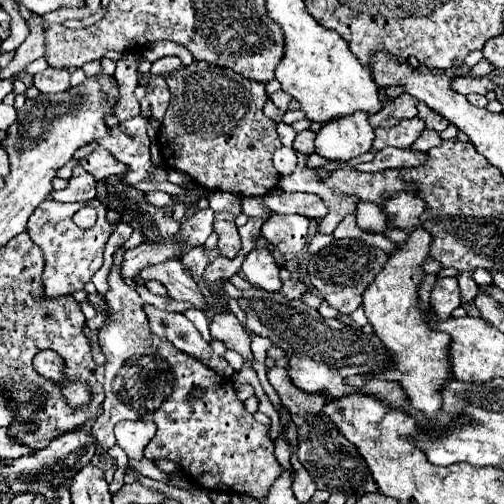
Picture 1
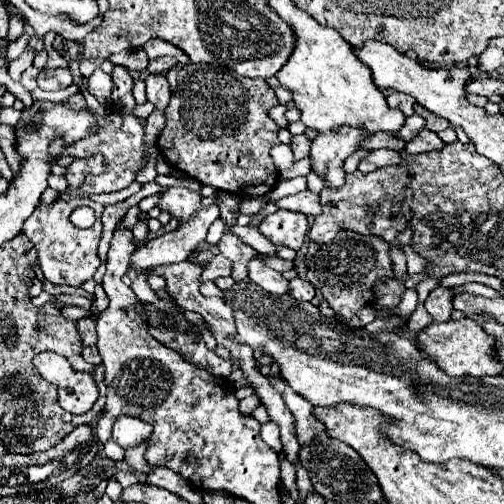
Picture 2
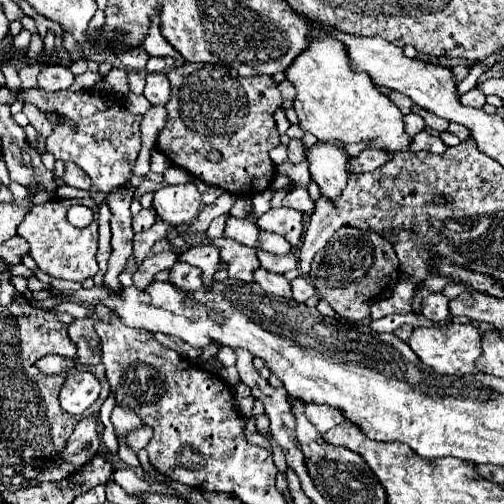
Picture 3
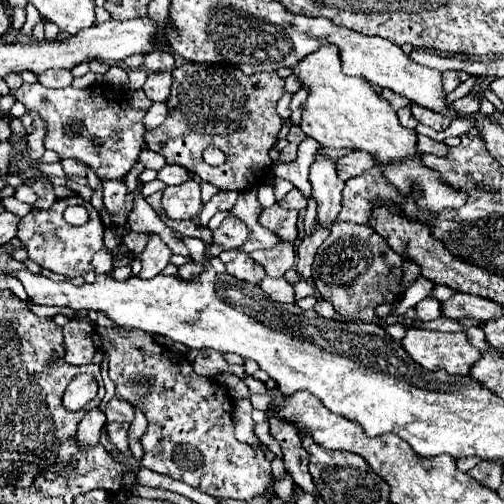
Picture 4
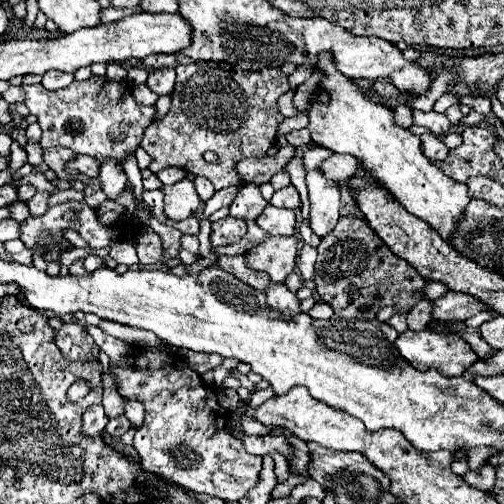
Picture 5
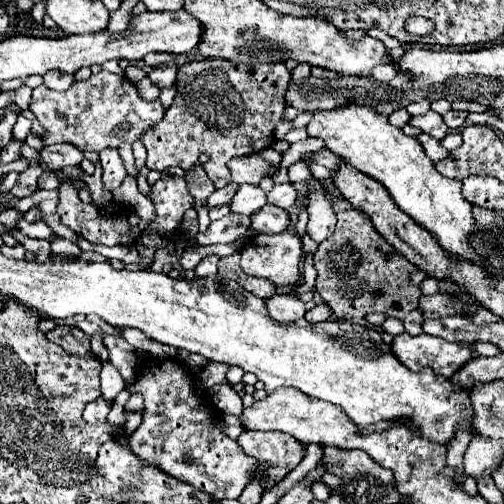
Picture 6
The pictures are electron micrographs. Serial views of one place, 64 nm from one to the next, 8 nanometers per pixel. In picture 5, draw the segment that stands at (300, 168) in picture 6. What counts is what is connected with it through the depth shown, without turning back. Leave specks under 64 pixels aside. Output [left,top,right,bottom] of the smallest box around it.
[303,146,334,172]

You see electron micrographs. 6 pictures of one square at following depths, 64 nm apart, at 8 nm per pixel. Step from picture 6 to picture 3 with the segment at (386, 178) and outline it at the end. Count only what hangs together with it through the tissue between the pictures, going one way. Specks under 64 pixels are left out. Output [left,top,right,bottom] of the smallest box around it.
[286,32,412,152]

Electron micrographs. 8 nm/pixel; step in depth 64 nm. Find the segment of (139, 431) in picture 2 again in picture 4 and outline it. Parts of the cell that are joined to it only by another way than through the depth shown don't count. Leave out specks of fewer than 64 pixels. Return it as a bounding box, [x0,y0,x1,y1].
[104,396,134,422]

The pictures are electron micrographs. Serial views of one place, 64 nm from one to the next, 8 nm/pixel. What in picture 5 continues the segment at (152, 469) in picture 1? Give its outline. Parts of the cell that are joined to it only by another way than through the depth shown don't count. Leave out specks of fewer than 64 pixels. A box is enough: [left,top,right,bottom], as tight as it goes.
[125,400,145,427]

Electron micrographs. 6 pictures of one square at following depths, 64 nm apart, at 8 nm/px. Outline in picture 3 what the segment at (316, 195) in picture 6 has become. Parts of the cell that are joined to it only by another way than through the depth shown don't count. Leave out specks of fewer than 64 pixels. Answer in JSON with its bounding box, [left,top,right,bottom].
[308,144,348,200]

